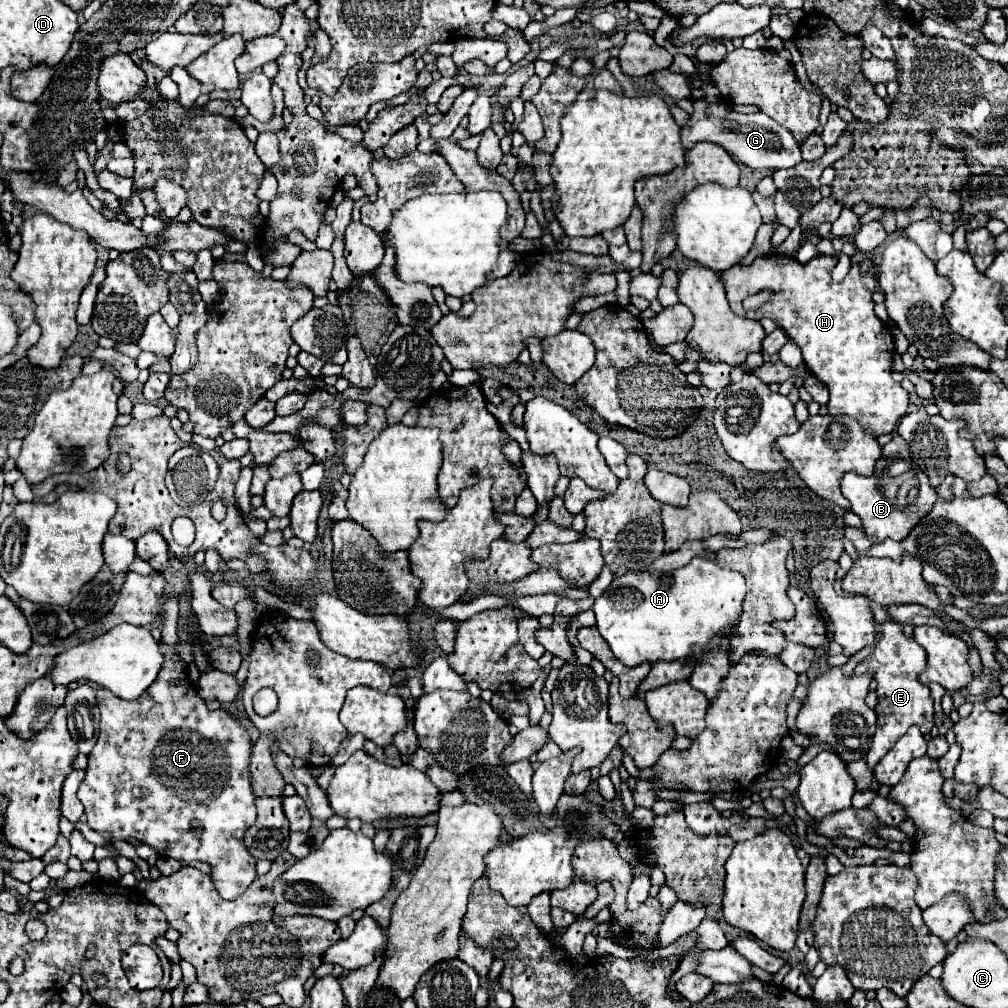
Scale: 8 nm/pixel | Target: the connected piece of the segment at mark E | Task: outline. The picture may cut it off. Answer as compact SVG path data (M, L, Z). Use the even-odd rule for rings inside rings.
M895 621L881 623L881 639L871 655L867 655L857 667L857 673L871 673L877 681L877 731L873 735L873 745L865 755L869 771L879 763L879 759L895 745L895 741L907 733L911 725L917 725L921 733L929 733L933 727L933 701L929 697L929 687L917 681L917 675L927 667L925 649L913 639L905 637L901 625Z

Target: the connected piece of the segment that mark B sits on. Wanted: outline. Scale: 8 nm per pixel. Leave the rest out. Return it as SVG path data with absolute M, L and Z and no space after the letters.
M921 471L921 485L917 485L915 479L897 481L897 477L891 477L889 481L885 481L883 477L875 477L875 475L863 477L857 473L845 473L841 479L841 493L851 501L851 511L861 517L863 529L873 543L881 543L885 539L901 541L919 523L919 519L929 513L929 509L937 499L953 497L951 493L953 479L955 479L953 475L947 475L945 483L941 483L939 487L931 487L923 471Z

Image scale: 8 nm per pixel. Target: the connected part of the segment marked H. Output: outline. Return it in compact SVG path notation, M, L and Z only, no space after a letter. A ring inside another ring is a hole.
M761 255L751 265L737 265L729 271L721 273L721 279L727 289L727 301L731 305L731 311L743 317L751 317L755 321L769 317L773 319L793 343L799 345L803 353L803 361L807 371L817 377L821 383L829 389L829 415L847 415L851 419L857 419L861 427L865 427L867 435L883 435L893 433L901 417L907 413L909 407L909 393L891 379L891 363L895 355L895 341L885 323L875 315L871 293L875 289L875 269L871 269L865 277L859 273L859 265L853 265L849 275L841 283L831 281L831 271L837 265L835 257L819 255L811 259L807 265L797 263L789 255ZM763 289L775 291L775 297L761 305L757 311L745 311L741 301L753 293L759 293Z

